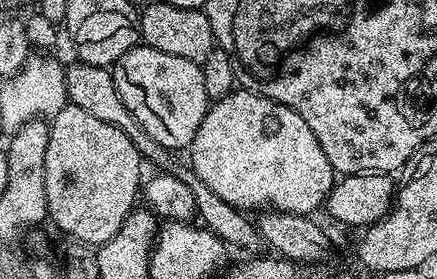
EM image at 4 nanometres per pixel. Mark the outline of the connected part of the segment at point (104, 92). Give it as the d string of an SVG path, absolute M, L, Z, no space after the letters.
M75 61L67 69L66 79L66 96L69 105L84 108L84 112L90 113L91 116L97 116L99 120L104 120L104 124L112 124L116 128L120 128L120 132L124 132L124 136L128 136L128 140L132 140L132 144L136 144L136 148L141 152L143 159L155 162L156 165L162 166L163 171L172 171L176 179L183 181L192 192L192 200L197 210L197 217L200 219L201 225L214 233L217 238L225 242L227 247L238 250L246 250L242 252L254 252L257 246L263 245L262 238L258 235L258 227L253 221L250 222L243 211L237 210L232 204L228 204L224 200L220 200L220 196L216 196L216 192L212 192L212 188L208 188L208 184L204 184L204 180L200 180L200 176L196 176L196 172L190 169L189 165L182 164L174 168L175 155L166 146L161 146L156 140L152 140L152 136L148 136L148 132L144 132L144 128L132 116L132 112L128 112L128 108L124 108L124 100L120 100L120 92L116 92L116 84L114 83L113 73L107 67L93 66L87 62Z

